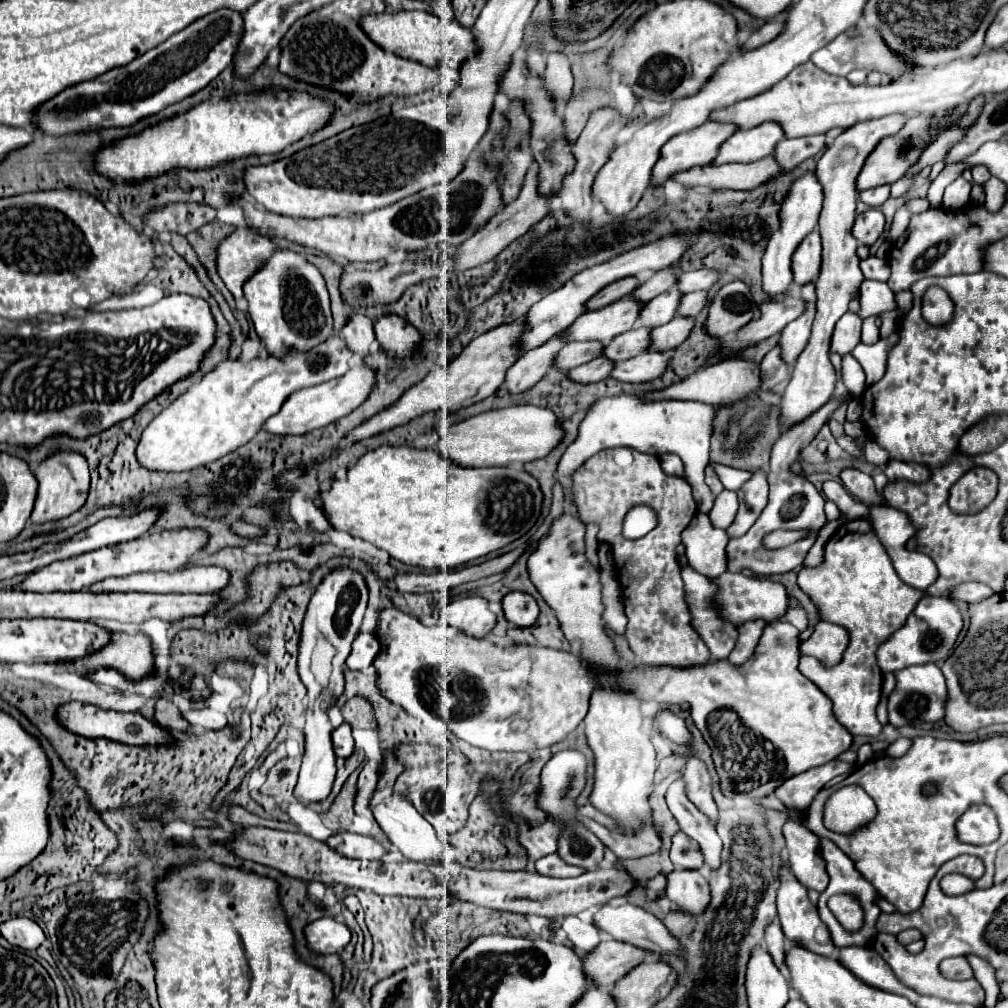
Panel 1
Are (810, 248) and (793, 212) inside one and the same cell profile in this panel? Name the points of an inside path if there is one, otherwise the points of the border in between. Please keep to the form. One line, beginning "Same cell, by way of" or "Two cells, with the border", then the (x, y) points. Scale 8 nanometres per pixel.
Two cells, with the border (794, 282), (794, 252), (802, 243), (802, 240), (806, 239), (806, 236), (809, 236), (814, 230), (818, 229)

